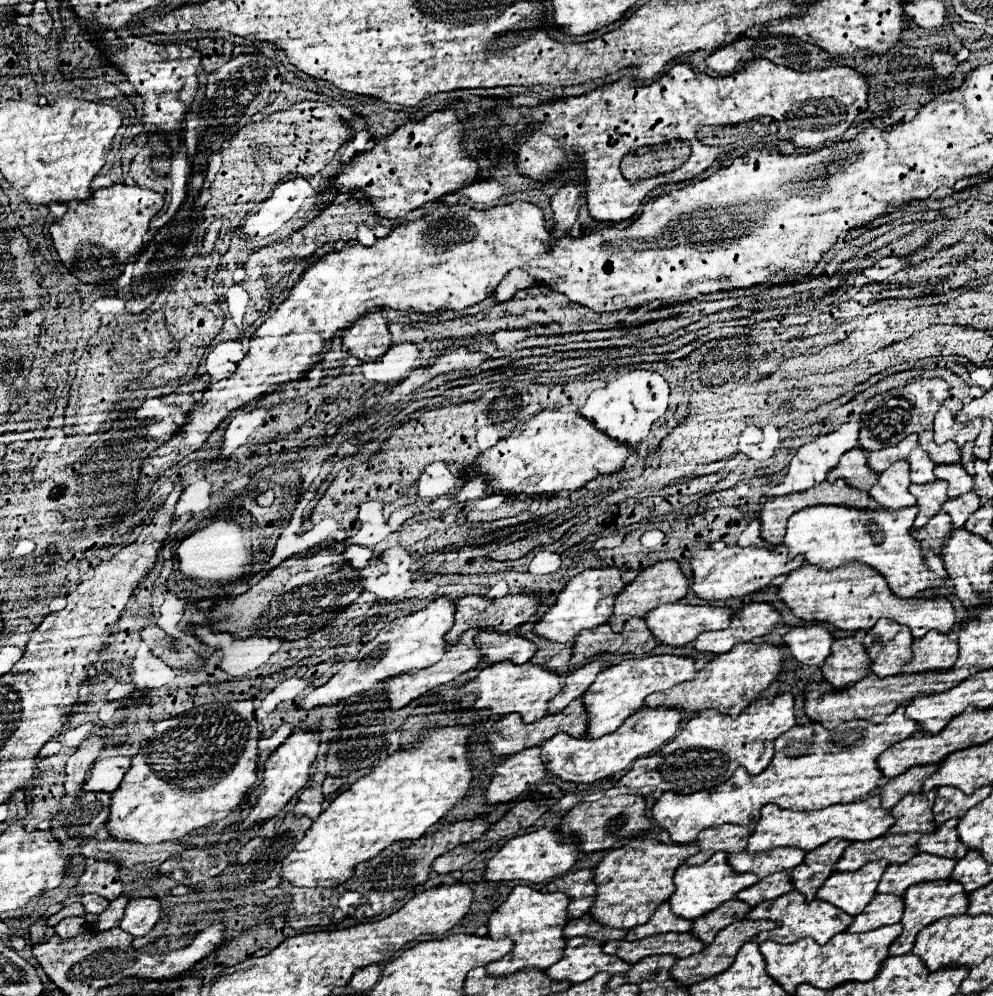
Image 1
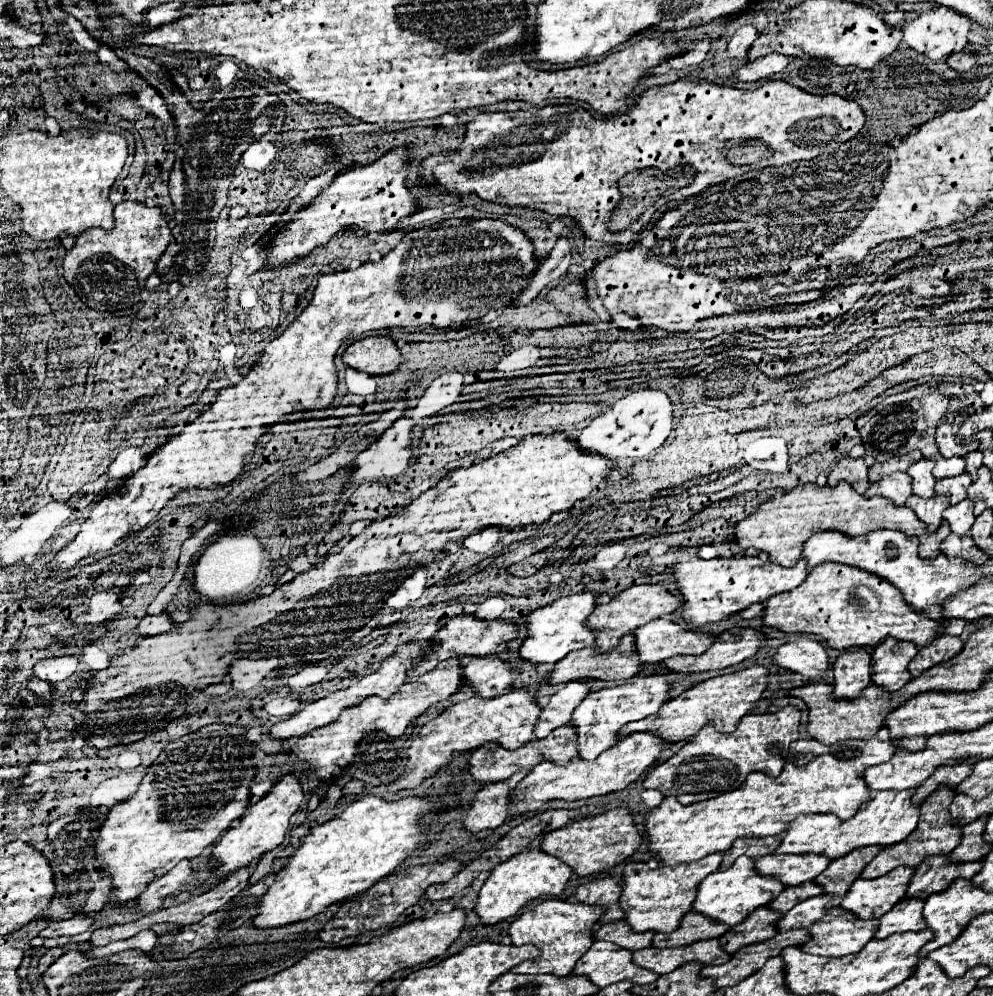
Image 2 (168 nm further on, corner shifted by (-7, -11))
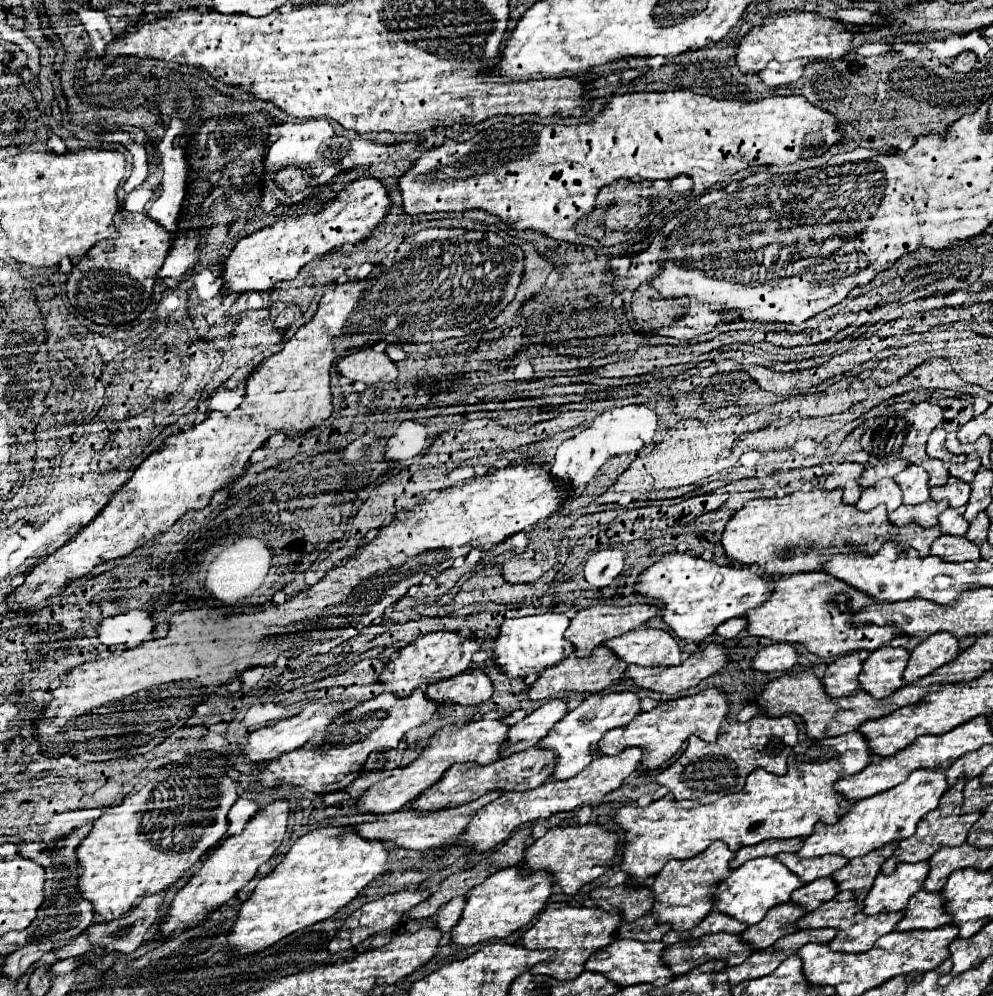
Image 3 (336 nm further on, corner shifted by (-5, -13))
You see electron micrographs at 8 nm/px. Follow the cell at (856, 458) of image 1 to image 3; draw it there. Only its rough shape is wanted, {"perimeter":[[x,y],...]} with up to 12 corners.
{"perimeter":[[842,462],[826,478],[824,490],[842,488],[844,502],[860,498],[864,466]]}

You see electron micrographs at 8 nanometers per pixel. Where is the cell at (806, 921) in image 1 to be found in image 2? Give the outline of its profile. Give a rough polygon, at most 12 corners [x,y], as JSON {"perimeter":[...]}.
{"perimeter":[[824,918],[808,926],[802,950],[856,954],[878,920]]}

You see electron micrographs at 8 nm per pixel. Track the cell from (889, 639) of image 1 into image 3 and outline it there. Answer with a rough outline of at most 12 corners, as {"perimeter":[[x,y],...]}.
{"perimeter":[[882,646],[870,652],[860,688],[874,698],[906,684],[910,652]]}

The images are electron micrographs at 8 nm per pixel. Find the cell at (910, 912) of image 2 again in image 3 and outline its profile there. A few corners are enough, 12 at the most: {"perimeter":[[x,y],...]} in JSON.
{"perimeter":[[916,892],[896,932],[948,924],[938,894]]}

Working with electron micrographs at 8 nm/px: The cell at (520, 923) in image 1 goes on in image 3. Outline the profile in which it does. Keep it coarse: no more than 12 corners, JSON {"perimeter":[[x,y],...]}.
{"perimeter":[[548,904],[524,948],[556,954],[530,968],[556,980],[614,940],[616,910]]}

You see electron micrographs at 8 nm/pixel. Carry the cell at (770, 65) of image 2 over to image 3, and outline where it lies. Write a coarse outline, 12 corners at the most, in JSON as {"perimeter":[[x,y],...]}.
{"perimeter":[[770,60],[758,78],[770,88],[802,76],[808,60]]}

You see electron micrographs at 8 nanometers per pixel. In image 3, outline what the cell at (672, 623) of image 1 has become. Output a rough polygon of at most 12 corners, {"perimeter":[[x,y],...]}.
{"perimeter":[[666,630],[606,642],[628,664],[674,666],[682,648]]}

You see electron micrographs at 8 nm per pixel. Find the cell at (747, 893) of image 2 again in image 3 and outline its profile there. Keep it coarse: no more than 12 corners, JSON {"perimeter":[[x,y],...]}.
{"perimeter":[[776,858],[714,886],[712,908],[750,926],[802,886]]}

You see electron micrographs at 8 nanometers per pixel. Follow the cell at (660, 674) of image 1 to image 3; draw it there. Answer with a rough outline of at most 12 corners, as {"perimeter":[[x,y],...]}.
{"perimeter":[[636,692],[590,694],[540,746],[566,780],[600,756],[604,732],[640,714]]}

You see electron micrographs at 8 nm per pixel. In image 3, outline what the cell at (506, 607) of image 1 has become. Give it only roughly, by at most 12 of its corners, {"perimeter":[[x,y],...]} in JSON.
{"perimeter":[[432,632],[402,648],[378,680],[392,694],[468,670],[480,640]]}

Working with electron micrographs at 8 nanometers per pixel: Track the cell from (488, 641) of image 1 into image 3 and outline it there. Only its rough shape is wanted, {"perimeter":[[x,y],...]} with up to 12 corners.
{"perimeter":[[484,670],[434,682],[426,696],[440,704],[482,704],[494,692]]}

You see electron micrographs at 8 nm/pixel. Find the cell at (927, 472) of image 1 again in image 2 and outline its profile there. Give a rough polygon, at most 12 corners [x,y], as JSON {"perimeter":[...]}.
{"perimeter":[[918,460],[906,472],[912,492],[932,498],[936,478],[934,462]]}

